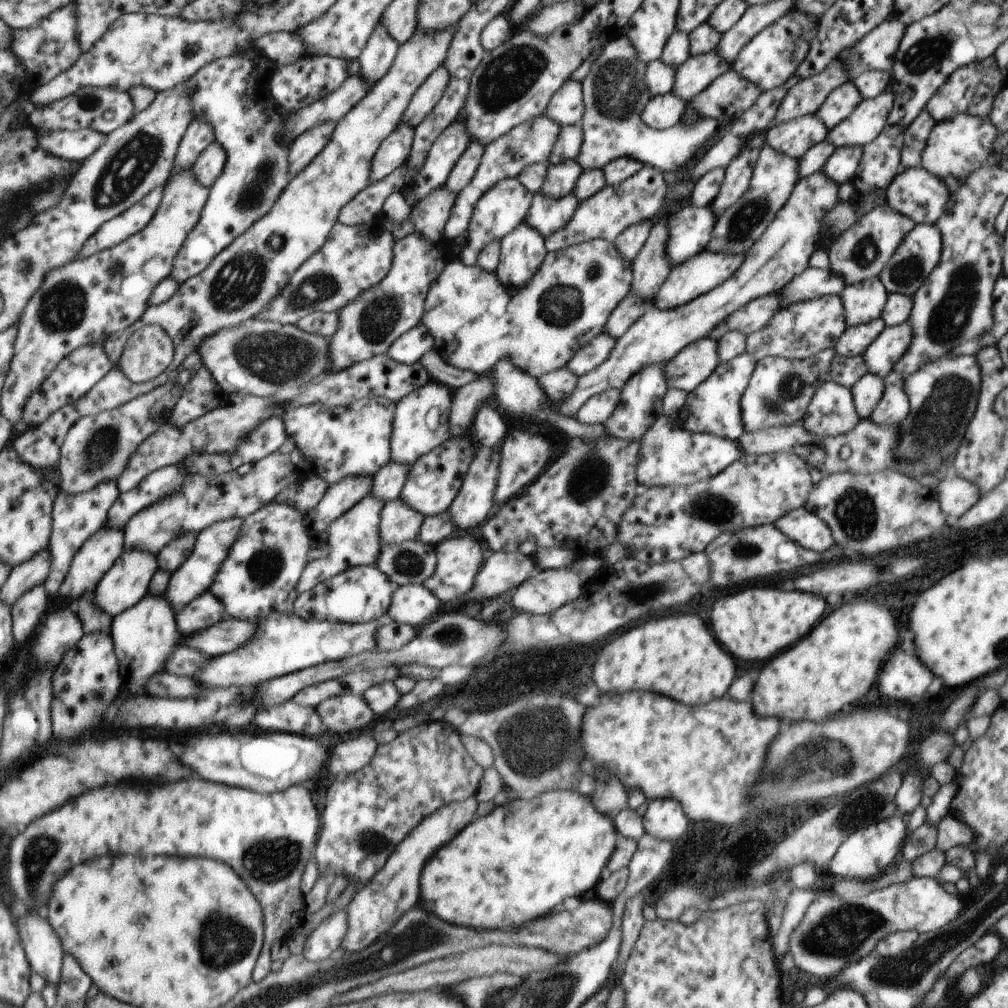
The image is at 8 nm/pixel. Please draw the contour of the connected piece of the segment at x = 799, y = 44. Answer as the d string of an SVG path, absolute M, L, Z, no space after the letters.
M789 10L774 24L763 28L753 39L749 40L732 60L731 69L745 80L751 82L762 92L781 86L805 58L811 40L817 34L819 19L813 14Z

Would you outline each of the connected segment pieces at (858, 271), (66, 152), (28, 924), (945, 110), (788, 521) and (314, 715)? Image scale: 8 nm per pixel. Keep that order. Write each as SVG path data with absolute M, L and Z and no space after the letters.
M884 201L869 212L859 216L847 230L843 230L827 250L829 270L843 278L844 286L853 286L865 279L877 277L887 260L897 250L907 232L915 228L915 222L902 213L895 212Z
M93 128L83 130L62 130L48 132L49 136L41 138L39 133L39 146L47 148L47 152L65 158L69 162L77 160L82 163L89 156L94 155L107 142L107 136L102 132L97 132Z
M27 914L27 920L21 924L19 932L23 944L26 944L32 972L59 987L66 953L57 930L48 918L43 918L43 914Z
M990 55L983 60L956 68L951 72L946 82L939 87L934 96L931 96L924 107L927 116L933 118L933 122L951 120L955 114L965 113L979 116L979 118L988 118L994 96L1004 87L1004 80L997 70L995 60L994 55Z
M804 507L787 512L773 524L775 528L779 528L779 532L789 536L803 548L816 553L827 552L827 548L833 544L831 534L829 534L830 527L819 520L815 513L807 512Z
M289 699L273 708L263 708L255 714L253 724L265 732L283 732L317 738L326 730L316 708L297 704Z

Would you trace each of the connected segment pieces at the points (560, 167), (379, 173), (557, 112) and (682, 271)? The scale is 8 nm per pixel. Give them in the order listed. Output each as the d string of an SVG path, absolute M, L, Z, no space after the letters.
M575 159L565 160L561 164L548 164L546 170L543 184L538 192L547 198L561 198L572 192L578 176L582 174L581 166Z
M407 122L399 123L397 130L383 140L371 159L370 182L385 178L409 160L413 129Z
M570 78L551 95L543 114L555 120L562 128L581 122L584 106L582 88L577 80Z
M707 250L697 252L697 254L685 260L683 264L670 268L663 284L655 293L654 306L659 308L659 310L671 310L675 306L681 306L681 304L693 300L696 296L705 294L712 288L718 287L719 284L726 282L730 276L733 276L734 272L743 264L743 255L721 254L721 252L713 254L713 252L707 252Z

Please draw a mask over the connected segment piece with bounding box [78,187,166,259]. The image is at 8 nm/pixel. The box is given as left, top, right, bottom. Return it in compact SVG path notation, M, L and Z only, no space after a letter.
M165 187L155 188L141 202L134 204L117 218L106 222L89 240L87 240L80 258L87 258L99 254L104 250L113 248L127 238L141 232L157 214L157 210L163 202Z

